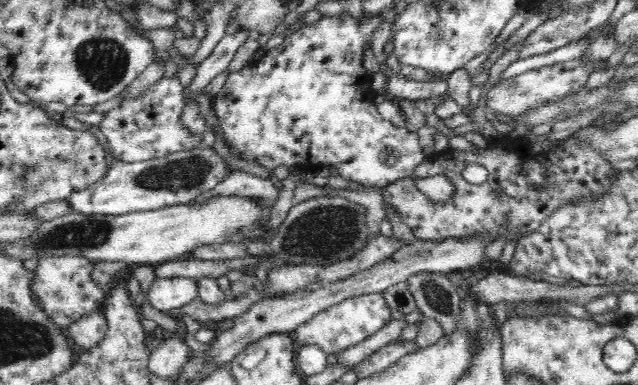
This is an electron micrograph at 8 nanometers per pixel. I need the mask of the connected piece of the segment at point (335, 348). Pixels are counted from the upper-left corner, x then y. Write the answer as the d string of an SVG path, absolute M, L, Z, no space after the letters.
M368 292L352 296L318 312L312 319L301 323L296 329L296 342L301 346L317 346L324 355L339 353L374 335L378 329L390 323L390 307L383 292Z

